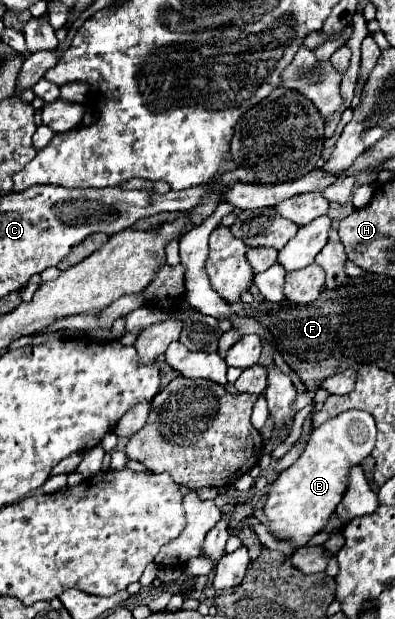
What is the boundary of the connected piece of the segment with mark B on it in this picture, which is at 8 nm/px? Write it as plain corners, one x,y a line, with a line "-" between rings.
348,411
316,427
308,439
304,453
298,461
282,471
274,481
268,501
264,505
264,515
270,521
270,531
278,539
290,539
296,549
304,547
308,539
322,531
332,511
342,499
346,489
346,475
352,465
358,465
364,457
372,453
376,439
374,417
366,411

